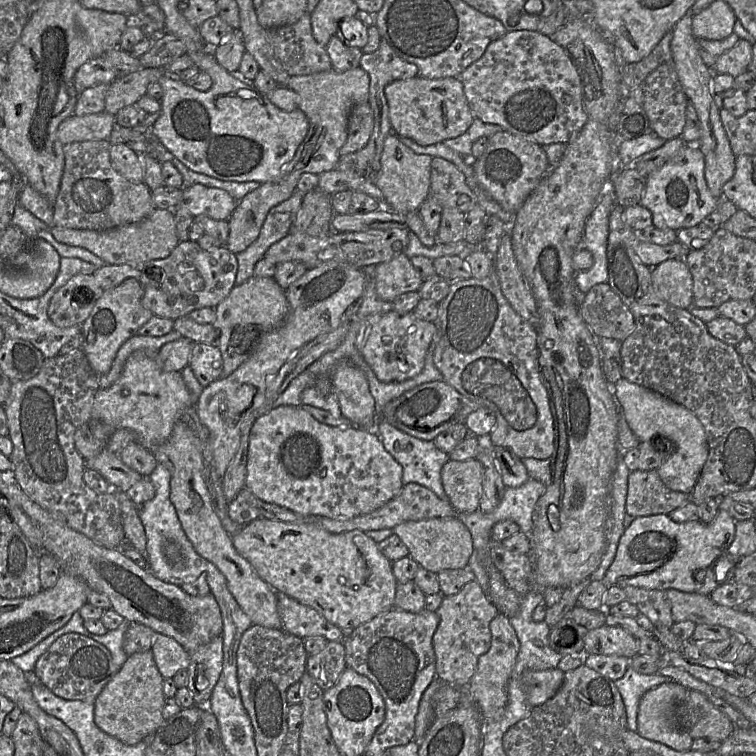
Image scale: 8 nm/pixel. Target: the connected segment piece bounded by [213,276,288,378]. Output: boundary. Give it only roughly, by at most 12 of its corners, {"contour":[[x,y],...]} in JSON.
{"contour":[[274,278],[235,285],[213,326],[220,378],[288,314]]}

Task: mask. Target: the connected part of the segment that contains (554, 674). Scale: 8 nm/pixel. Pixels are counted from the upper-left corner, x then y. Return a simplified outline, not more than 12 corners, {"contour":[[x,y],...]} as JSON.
{"contour":[[556,668],[522,675],[531,707],[552,698],[564,680]]}

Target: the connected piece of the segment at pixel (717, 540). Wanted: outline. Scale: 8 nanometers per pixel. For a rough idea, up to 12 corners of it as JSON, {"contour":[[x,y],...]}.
{"contour":[[636,517],[602,582],[696,592],[736,520]]}

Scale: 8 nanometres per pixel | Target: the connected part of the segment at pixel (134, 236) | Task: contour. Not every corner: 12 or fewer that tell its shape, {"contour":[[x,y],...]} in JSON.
{"contour":[[173,210],[110,230],[50,228],[107,265],[167,258]]}

